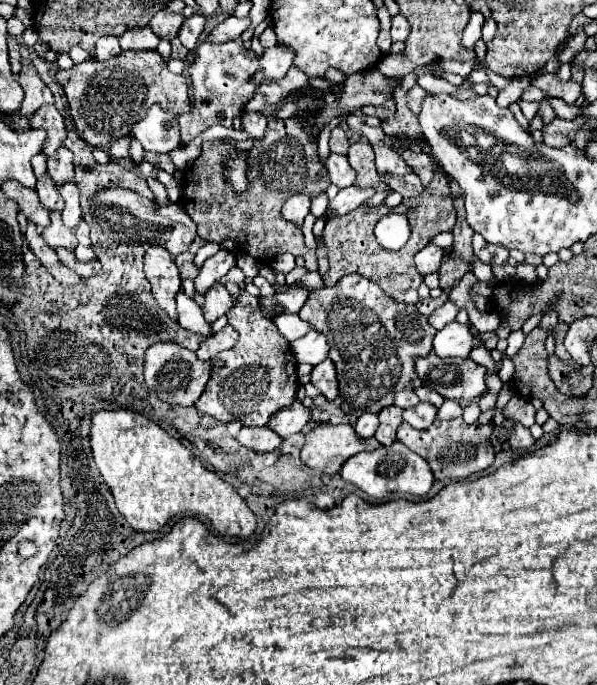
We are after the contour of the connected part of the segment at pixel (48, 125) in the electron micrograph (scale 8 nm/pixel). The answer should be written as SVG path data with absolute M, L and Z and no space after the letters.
M41 105L41 109L37 109L35 115L29 119L29 125L33 129L45 129L49 133L47 141L43 145L43 153L47 159L53 157L67 137L67 129L65 129L63 117L57 111L57 107L55 105Z

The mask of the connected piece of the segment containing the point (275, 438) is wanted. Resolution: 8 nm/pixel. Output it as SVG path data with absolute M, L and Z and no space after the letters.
M243 427L239 433L237 433L237 441L241 445L245 445L247 449L253 449L257 453L265 453L265 451L275 451L279 449L281 445L281 437L271 431L269 427L259 427L259 429L249 429L249 427Z

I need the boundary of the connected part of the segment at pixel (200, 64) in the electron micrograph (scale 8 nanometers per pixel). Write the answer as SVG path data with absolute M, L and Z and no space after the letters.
M239 39L227 41L223 45L211 45L207 41L201 41L201 45L195 51L195 59L189 65L193 111L177 117L181 145L187 145L189 141L193 141L197 135L201 135L205 129L213 125L232 127L235 115L243 113L243 107L253 99L257 87L285 77L293 61L293 53L289 49L279 49L279 47L265 49L260 56L261 59L257 57L253 51L245 49L243 41Z

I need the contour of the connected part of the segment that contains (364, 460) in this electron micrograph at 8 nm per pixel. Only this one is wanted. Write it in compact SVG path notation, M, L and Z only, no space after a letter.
M395 441L391 447L379 447L371 453L359 453L347 459L339 471L339 475L347 481L357 485L361 491L365 491L371 497L385 497L387 493L411 493L417 497L425 497L427 491L433 485L433 473L431 467L423 457L407 449L403 443Z

